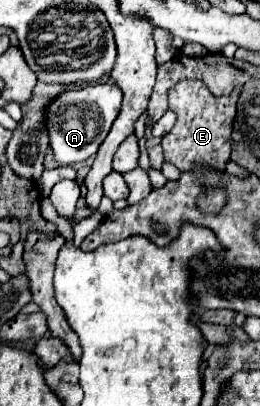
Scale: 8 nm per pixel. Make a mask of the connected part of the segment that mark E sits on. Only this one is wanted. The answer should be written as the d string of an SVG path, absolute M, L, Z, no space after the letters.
M183 80L169 90L169 108L177 114L177 122L161 140L165 162L175 164L179 170L191 170L193 162L223 170L231 152L231 128L237 112L237 96L215 98L205 84Z

